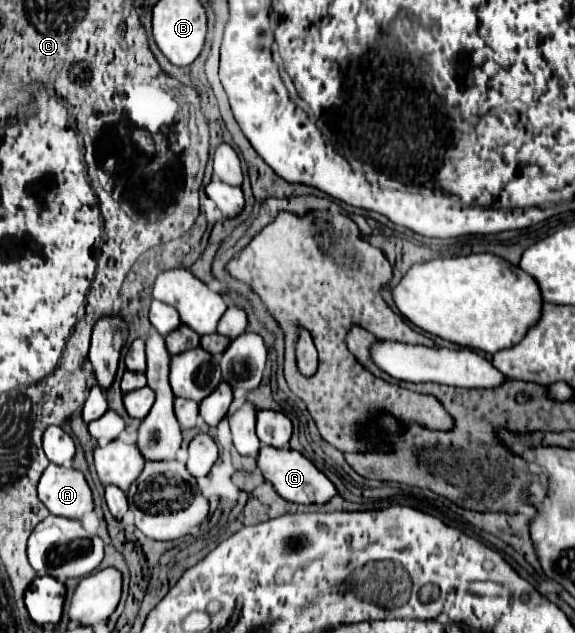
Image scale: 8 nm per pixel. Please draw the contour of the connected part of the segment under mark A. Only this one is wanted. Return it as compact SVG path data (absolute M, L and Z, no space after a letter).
M48 466L40 478L40 484L38 484L38 498L50 510L50 514L64 516L64 518L76 518L78 520L84 512L90 512L94 508L92 492L90 492L82 472L78 472L74 468L64 470L62 466Z

